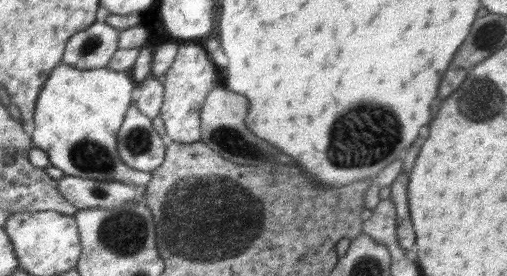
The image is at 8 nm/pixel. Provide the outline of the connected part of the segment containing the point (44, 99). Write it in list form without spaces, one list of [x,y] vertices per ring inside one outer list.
[[[60,62],[50,72],[36,100],[35,129],[31,135],[33,146],[44,150],[50,164],[66,175],[145,187],[152,179],[152,171],[131,169],[118,157],[116,149],[116,134],[128,108],[134,103],[132,94],[137,86],[138,83],[126,71],[118,72],[107,66],[80,70]]]

